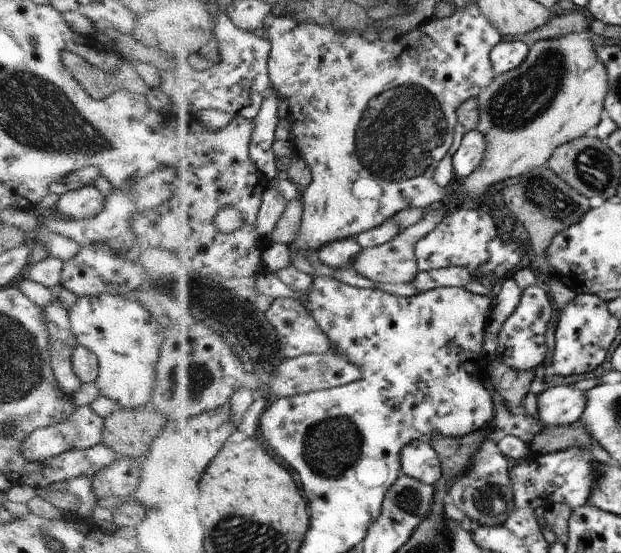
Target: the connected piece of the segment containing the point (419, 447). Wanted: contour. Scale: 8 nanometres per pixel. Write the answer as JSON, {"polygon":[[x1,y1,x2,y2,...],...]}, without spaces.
{"polygon":[[422,440,416,441,403,453,404,473,421,480,426,485,437,484,442,478,441,461,437,451]]}

